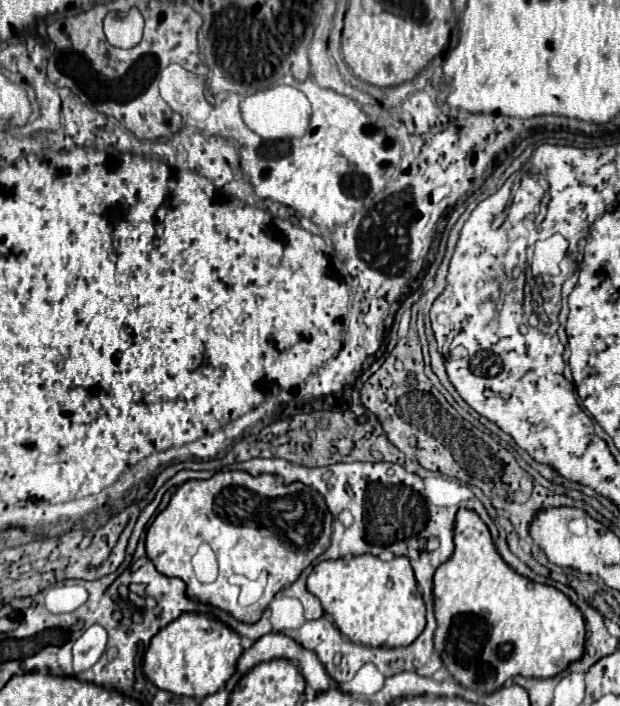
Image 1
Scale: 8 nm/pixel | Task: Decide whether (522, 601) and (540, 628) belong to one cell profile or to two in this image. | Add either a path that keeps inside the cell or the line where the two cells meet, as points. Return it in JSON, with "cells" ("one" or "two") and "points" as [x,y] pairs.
{"cells":"one","points":[[525,620]]}

